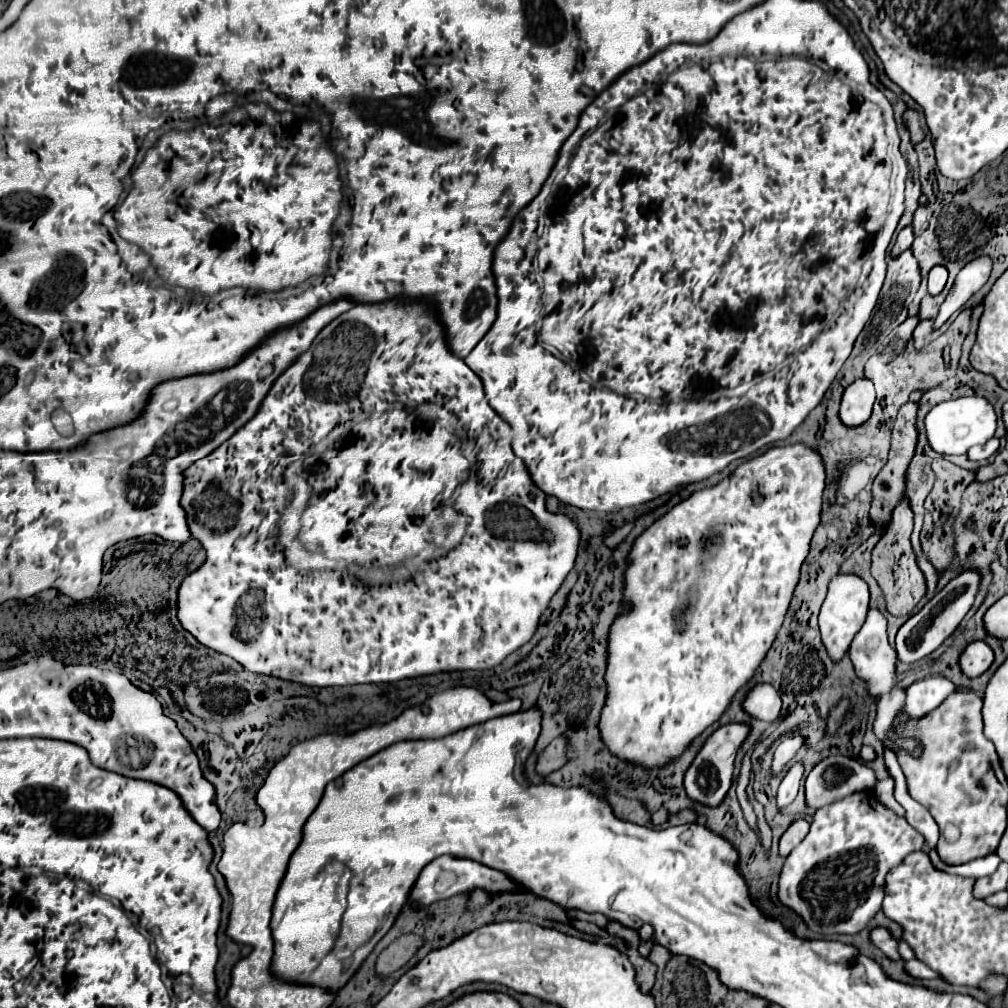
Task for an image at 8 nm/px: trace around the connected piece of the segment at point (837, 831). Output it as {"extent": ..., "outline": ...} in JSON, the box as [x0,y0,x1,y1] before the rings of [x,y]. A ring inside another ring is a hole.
{"extent":[779,792,923,934],"outline":[[[855,792],[829,806],[819,808],[813,814],[811,830],[805,840],[787,856],[779,880],[779,900],[793,908],[807,926],[819,934],[857,934],[863,930],[869,920],[881,910],[883,902],[883,884],[885,874],[903,862],[911,852],[921,850],[923,836],[909,826],[905,818],[891,814],[883,804],[877,802],[873,792]]]}

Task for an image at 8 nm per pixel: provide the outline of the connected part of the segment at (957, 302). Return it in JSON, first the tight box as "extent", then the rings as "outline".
{"extent":[933,258,991,330],"outline":[[[977,258],[977,260],[969,262],[957,274],[957,280],[955,280],[951,292],[947,294],[945,302],[939,308],[939,314],[933,322],[933,330],[939,330],[987,282],[989,272],[991,272],[991,260],[989,258]]]}

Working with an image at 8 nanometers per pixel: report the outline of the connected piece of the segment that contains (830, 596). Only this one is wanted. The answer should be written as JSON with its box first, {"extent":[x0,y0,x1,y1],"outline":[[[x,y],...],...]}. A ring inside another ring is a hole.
{"extent":[819,574,869,662],"outline":[[[837,574],[829,584],[829,592],[827,592],[827,598],[825,598],[825,602],[821,606],[821,614],[819,614],[821,642],[823,642],[827,654],[833,662],[839,662],[847,654],[853,636],[857,634],[857,630],[865,622],[867,610],[869,610],[869,588],[867,588],[867,584],[855,574]]]}

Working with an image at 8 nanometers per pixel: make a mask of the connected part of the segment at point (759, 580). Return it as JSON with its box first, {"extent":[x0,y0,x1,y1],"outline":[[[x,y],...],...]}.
{"extent":[601,444,825,766],"outline":[[[793,444],[783,448],[771,448],[763,456],[757,456],[741,464],[729,478],[723,478],[719,484],[691,494],[687,500],[673,506],[661,520],[651,524],[637,540],[629,554],[629,568],[625,572],[625,598],[631,602],[633,610],[617,618],[611,626],[609,638],[609,660],[607,660],[607,706],[603,708],[601,732],[603,742],[611,746],[611,752],[629,762],[641,762],[643,766],[661,766],[663,762],[679,756],[695,736],[699,736],[707,726],[711,726],[727,708],[733,694],[747,684],[753,672],[759,668],[767,650],[771,648],[777,630],[787,612],[793,588],[799,580],[799,568],[809,552],[811,536],[819,524],[821,512],[821,494],[825,488],[823,462],[819,454],[809,450],[805,444]]]}

